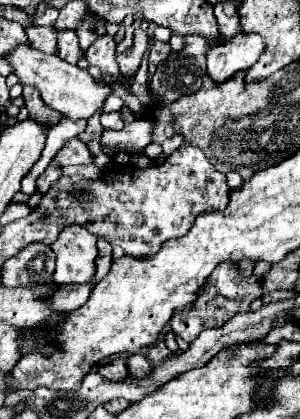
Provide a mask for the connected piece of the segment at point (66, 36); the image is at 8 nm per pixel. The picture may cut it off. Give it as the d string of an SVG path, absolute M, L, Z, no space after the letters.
M56 29L56 33L58 33L58 55L64 61L76 65L78 59L84 55L84 51L80 51L76 31L74 29L62 29L62 31Z

